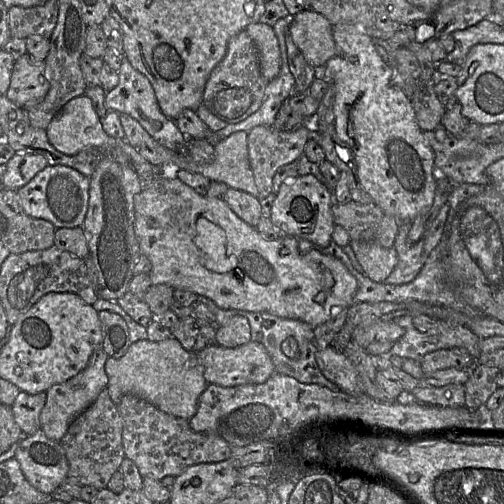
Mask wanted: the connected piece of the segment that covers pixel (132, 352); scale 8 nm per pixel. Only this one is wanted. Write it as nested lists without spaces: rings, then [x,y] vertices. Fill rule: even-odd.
[[[173,336],[158,342],[145,339],[132,343],[121,358],[108,357],[105,371],[107,389],[116,406],[123,395],[132,394],[164,413],[186,420],[196,414],[199,397],[208,386],[204,378],[204,366],[196,353],[187,351]]]

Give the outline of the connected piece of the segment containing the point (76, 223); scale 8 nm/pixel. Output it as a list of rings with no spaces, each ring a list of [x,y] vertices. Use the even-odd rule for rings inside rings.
[[[64,165],[46,166],[25,186],[17,190],[19,204],[27,215],[50,221],[56,228],[82,227],[89,206],[90,178]]]

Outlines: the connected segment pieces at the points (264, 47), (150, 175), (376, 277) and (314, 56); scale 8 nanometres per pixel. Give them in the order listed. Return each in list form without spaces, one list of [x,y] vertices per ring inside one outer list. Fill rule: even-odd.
[[[257,22],[249,24],[245,31],[257,47],[260,71],[269,82],[279,74],[281,69],[280,49],[273,27]]]
[[[82,95],[71,99],[52,119],[46,133],[49,142],[61,153],[65,155],[75,155],[87,147],[110,147],[119,148],[128,157],[142,185],[149,185],[153,180],[161,174],[158,167],[155,167],[142,157],[138,151],[132,147],[125,139],[109,136],[102,127],[101,120],[93,108],[91,99]]]
[[[350,240],[355,256],[369,279],[377,283],[384,283],[395,269],[398,255],[394,247],[385,248],[374,241]]]
[[[303,10],[291,18],[289,36],[307,62],[315,67],[335,55],[333,24],[322,14]]]

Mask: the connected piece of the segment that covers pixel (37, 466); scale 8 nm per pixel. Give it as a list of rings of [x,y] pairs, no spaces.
[[[42,430],[21,440],[14,458],[28,482],[45,494],[52,494],[68,477],[69,464],[64,449],[59,442],[48,439]]]

